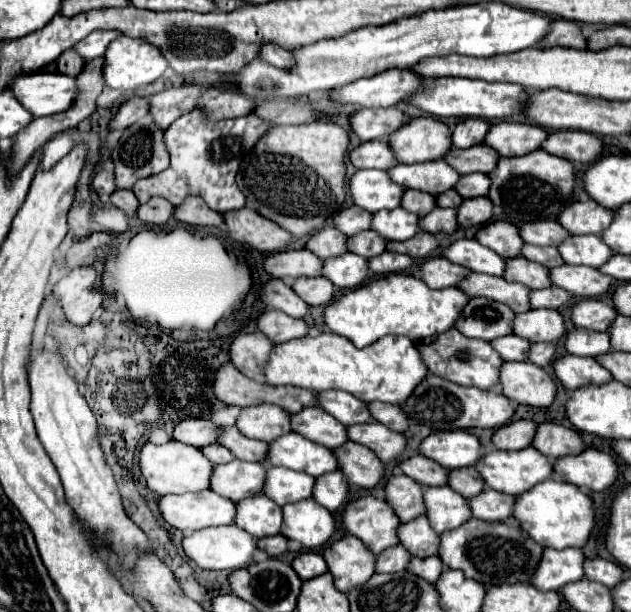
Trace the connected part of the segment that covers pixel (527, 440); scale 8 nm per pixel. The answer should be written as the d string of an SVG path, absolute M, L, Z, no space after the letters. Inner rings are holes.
M509 421L507 425L501 425L491 441L497 449L503 449L503 451L519 451L519 449L525 449L531 445L533 441L533 435L535 435L535 429L537 425L533 421Z

